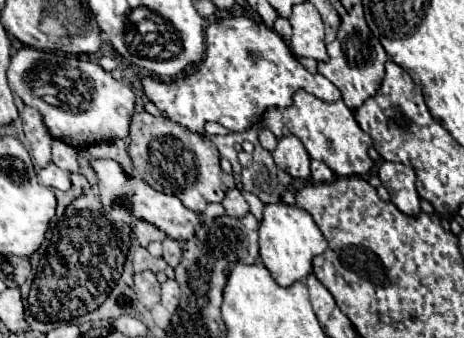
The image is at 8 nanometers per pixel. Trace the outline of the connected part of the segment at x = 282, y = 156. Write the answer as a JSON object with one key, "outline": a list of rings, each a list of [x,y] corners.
{"outline":[[[284,136],[274,150],[274,162],[292,178],[310,178],[310,156],[296,136]]]}

